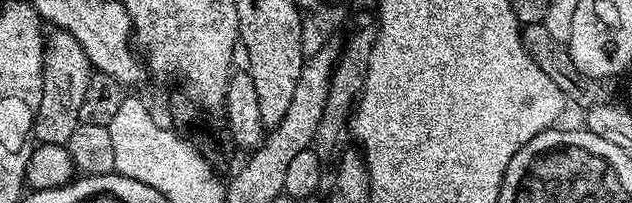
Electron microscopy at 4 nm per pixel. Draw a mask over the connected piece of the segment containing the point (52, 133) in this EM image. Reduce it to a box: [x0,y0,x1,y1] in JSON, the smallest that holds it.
[32,29,92,144]

